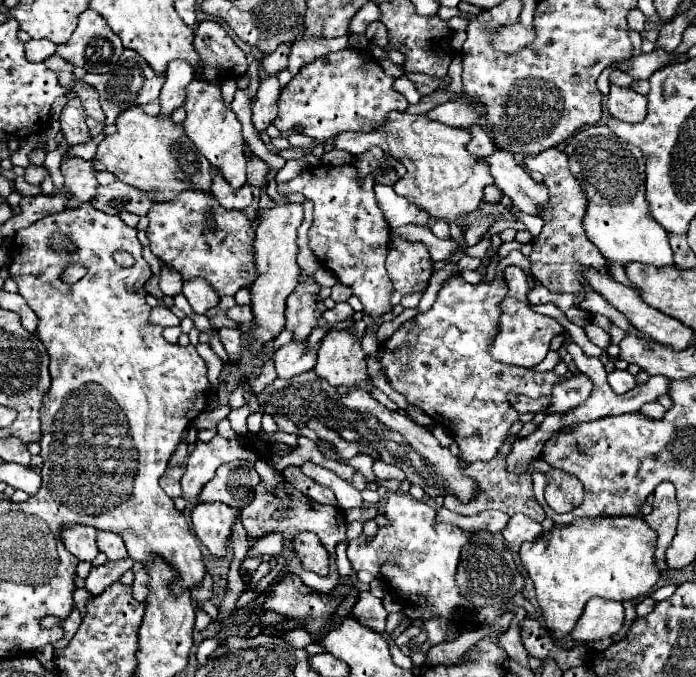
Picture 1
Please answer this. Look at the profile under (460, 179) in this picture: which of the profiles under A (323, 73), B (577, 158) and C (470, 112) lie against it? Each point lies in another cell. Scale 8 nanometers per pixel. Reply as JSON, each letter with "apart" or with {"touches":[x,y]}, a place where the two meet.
{"A":{"touches":[369,130]},"B":"apart","C":{"touches":[444,122]}}

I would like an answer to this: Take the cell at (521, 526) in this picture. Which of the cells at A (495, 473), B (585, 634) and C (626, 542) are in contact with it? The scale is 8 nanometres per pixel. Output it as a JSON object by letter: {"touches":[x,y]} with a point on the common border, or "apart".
{"A":{"touches":[527,516]},"B":"apart","C":{"touches":[528,540]}}

